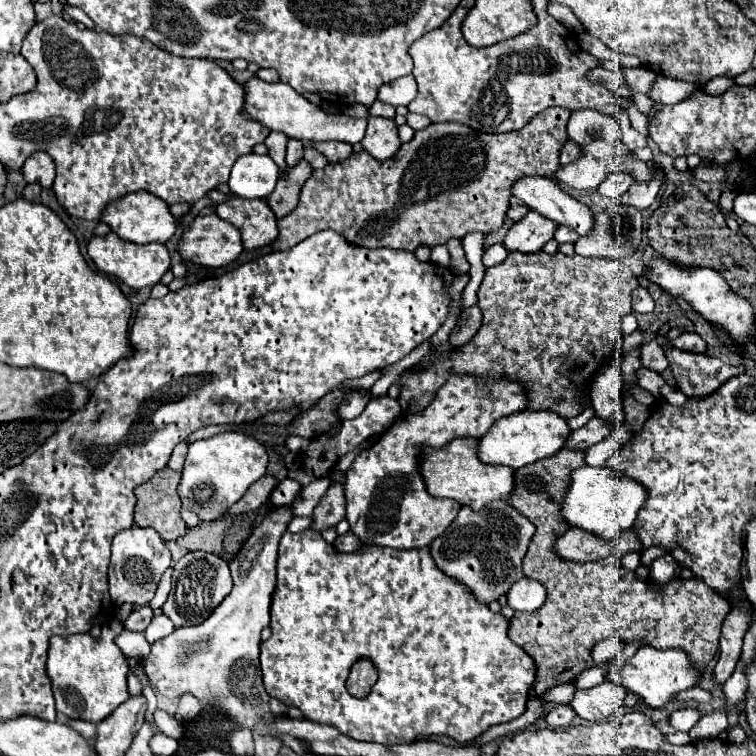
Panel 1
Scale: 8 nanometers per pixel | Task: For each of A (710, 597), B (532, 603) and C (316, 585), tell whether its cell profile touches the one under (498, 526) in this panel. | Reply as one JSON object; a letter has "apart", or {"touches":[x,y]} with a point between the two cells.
{"A":{"touches":[531,537]},"B":{"touches":[513,584]},"C":{"touches":[455,579]}}

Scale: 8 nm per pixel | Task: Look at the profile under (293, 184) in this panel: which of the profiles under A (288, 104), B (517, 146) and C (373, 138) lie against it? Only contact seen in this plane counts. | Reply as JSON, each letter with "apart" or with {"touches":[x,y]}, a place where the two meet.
{"A":"apart","B":{"touches":[298,197]},"C":"apart"}

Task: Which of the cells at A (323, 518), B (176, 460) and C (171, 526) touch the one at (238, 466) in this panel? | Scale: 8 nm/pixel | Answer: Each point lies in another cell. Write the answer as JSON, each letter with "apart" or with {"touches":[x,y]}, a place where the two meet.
{"A":"apart","B":{"touches":[184,458]},"C":{"touches":[177,490]}}

